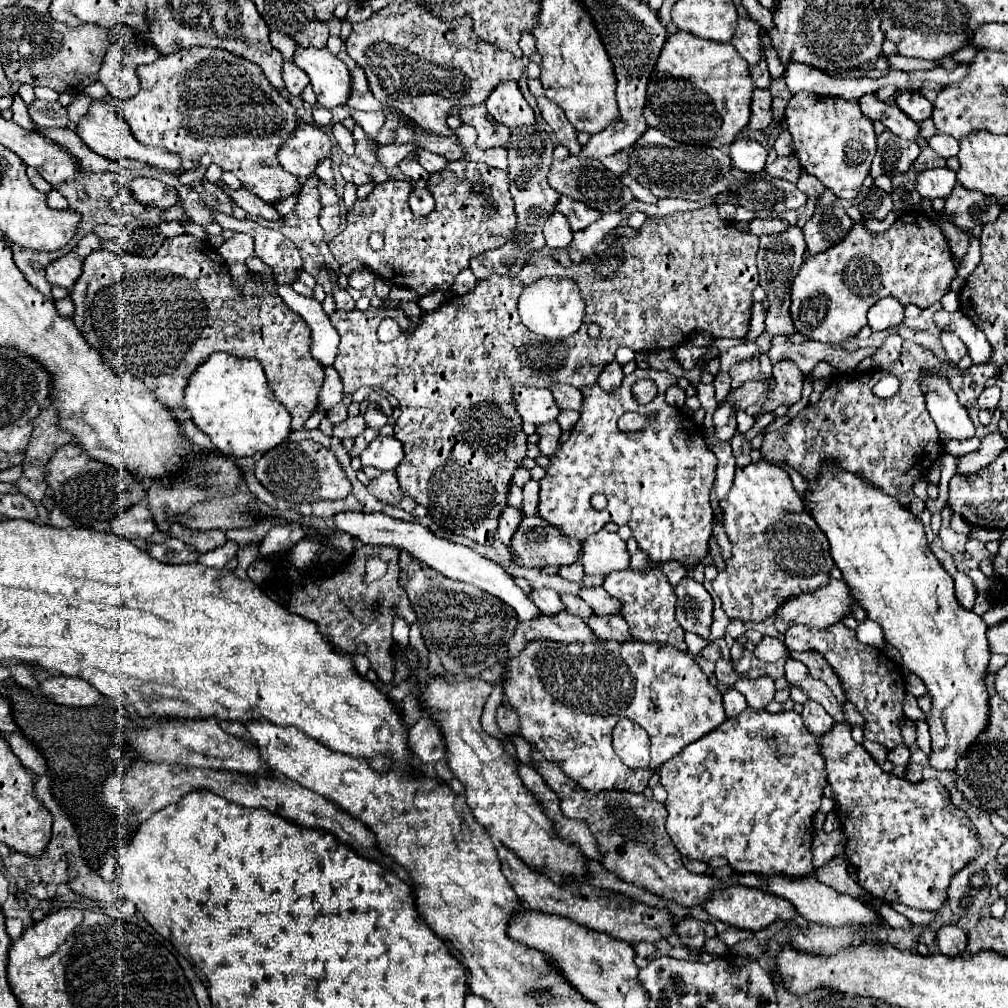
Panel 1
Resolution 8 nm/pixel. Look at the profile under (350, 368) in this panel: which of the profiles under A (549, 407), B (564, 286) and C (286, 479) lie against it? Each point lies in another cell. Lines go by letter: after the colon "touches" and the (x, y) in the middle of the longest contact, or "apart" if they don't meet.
A: touches (515, 402)
B: touches (541, 334)
C: apart

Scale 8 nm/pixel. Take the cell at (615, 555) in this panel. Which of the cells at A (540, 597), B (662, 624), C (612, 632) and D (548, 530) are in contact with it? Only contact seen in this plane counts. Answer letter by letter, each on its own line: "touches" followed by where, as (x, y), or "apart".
A: apart
B: touches (616, 570)
C: apart
D: touches (580, 551)

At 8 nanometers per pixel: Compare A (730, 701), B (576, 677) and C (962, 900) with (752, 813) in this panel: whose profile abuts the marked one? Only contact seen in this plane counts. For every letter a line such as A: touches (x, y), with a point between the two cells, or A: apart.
A: touches (738, 713)
B: touches (690, 743)
C: apart

